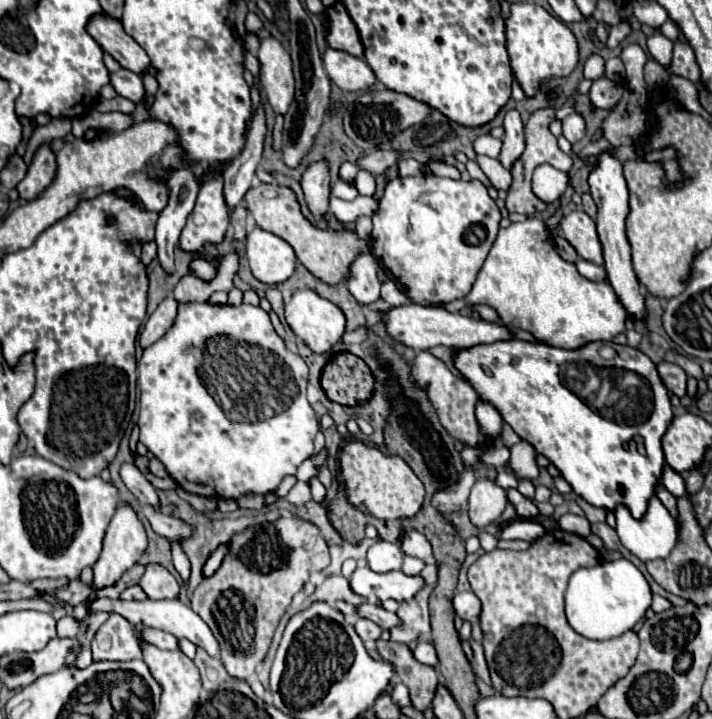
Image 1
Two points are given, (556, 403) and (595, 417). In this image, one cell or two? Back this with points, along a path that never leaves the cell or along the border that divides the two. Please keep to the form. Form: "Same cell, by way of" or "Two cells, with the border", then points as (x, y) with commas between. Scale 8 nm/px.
Same cell, by way of (576, 414)

